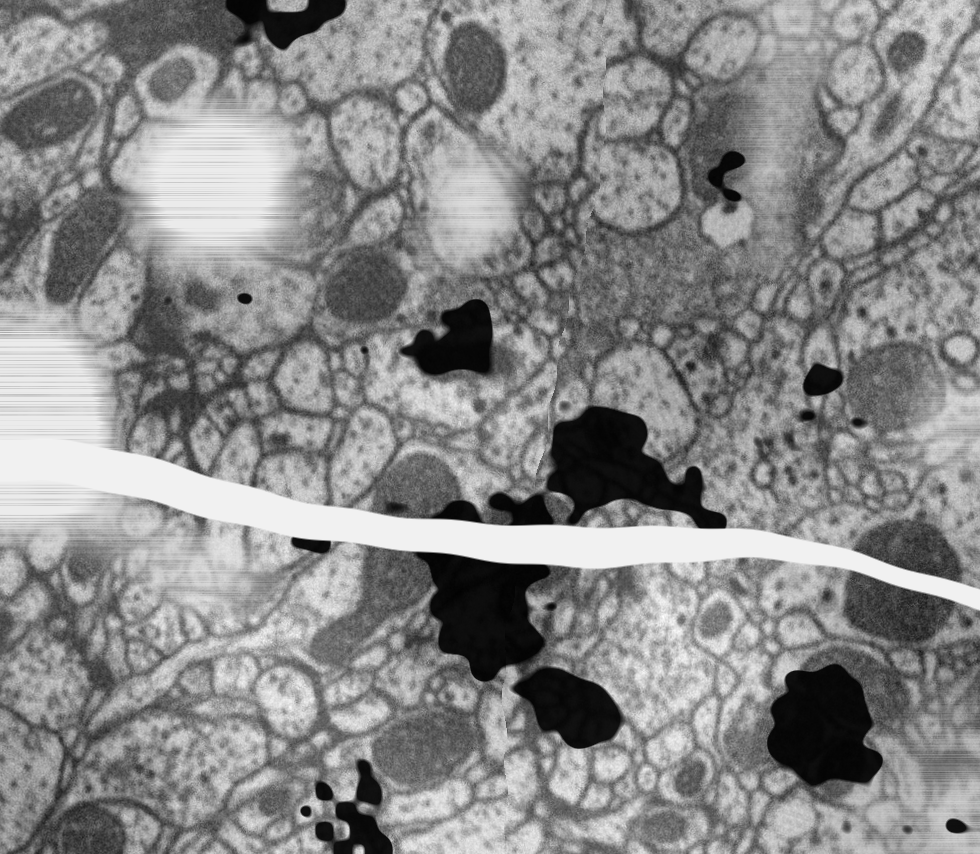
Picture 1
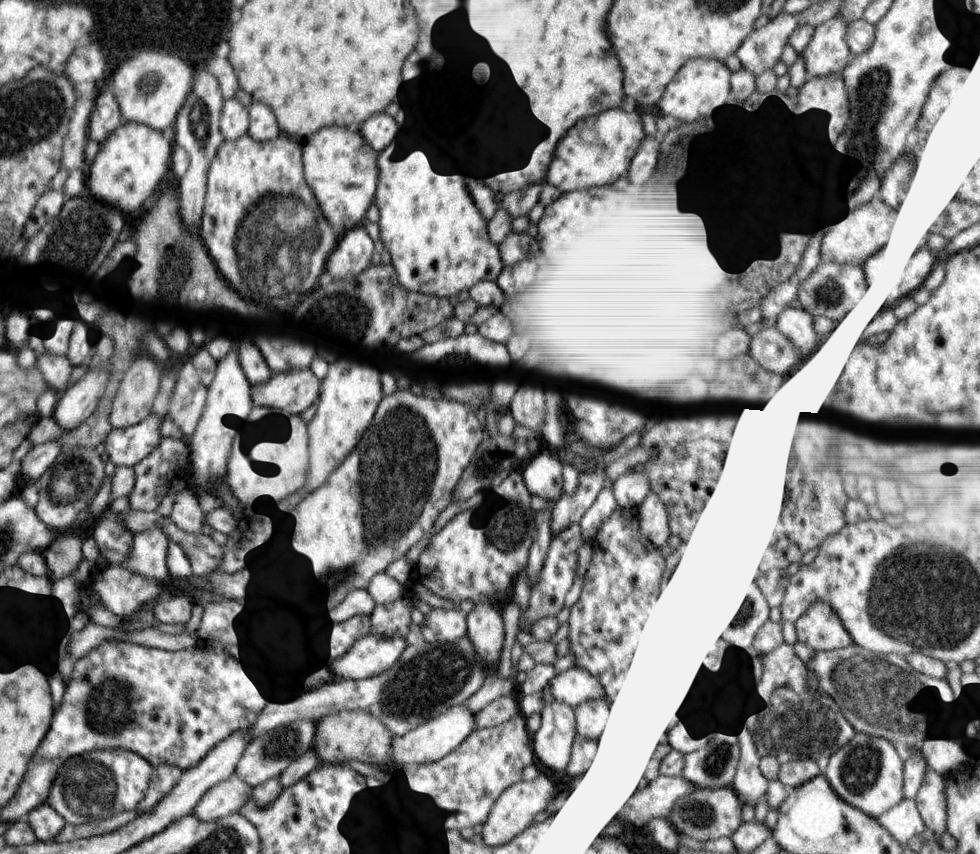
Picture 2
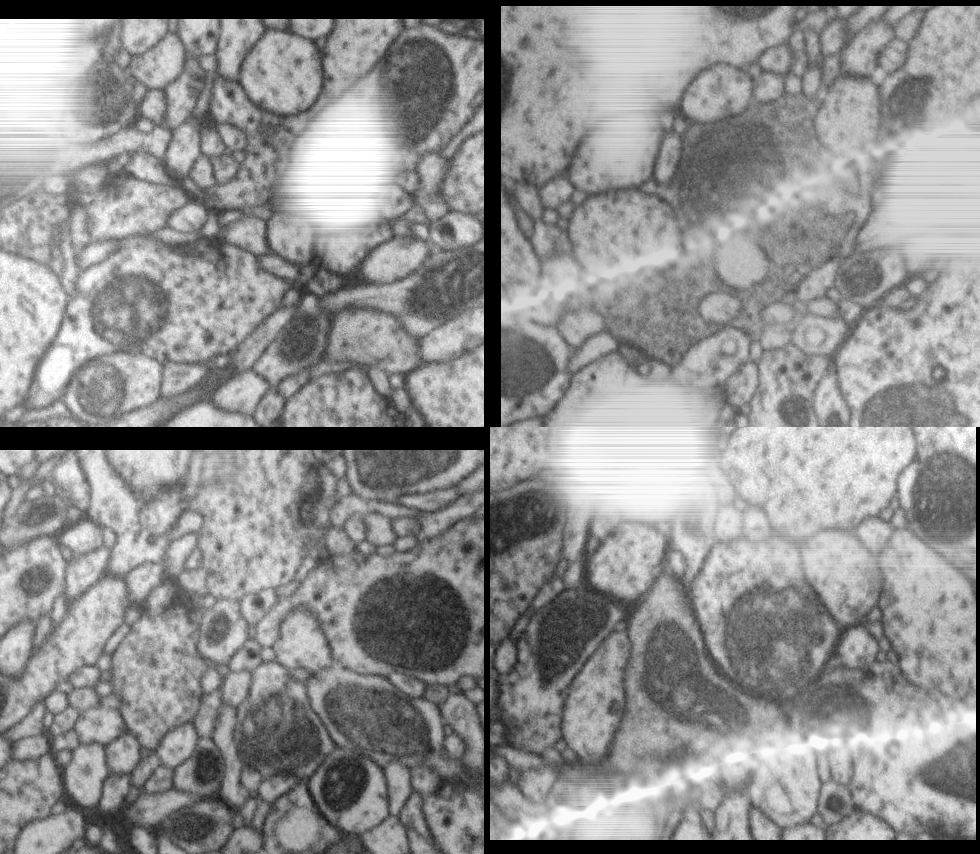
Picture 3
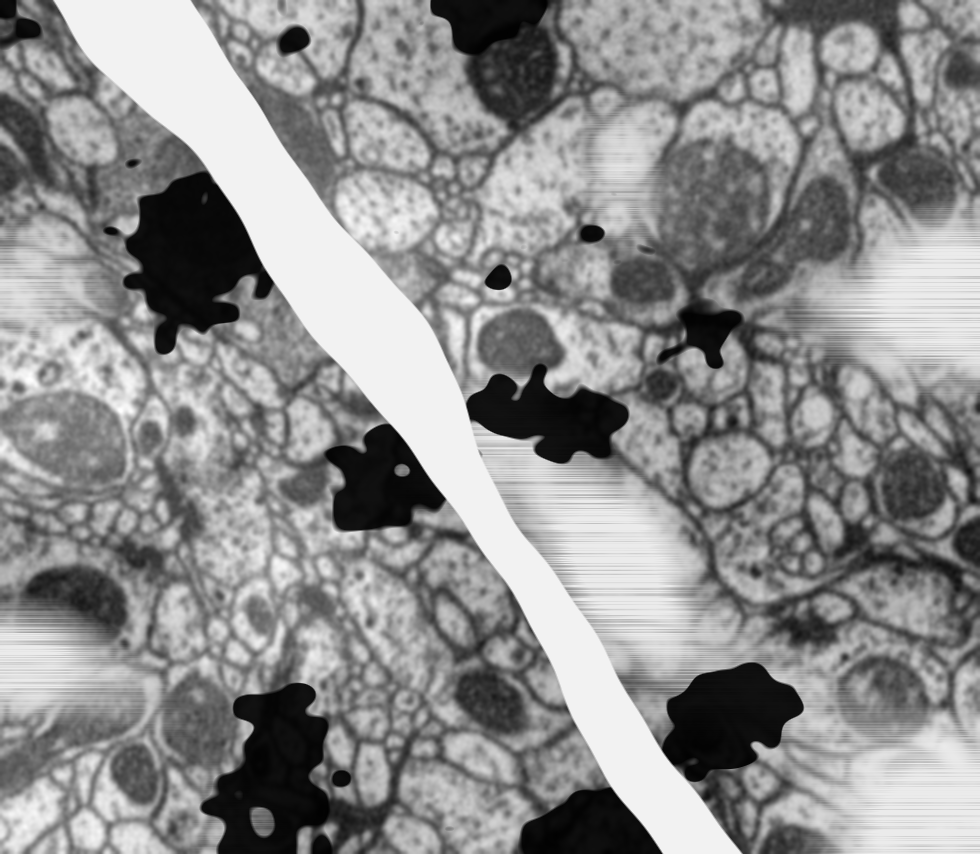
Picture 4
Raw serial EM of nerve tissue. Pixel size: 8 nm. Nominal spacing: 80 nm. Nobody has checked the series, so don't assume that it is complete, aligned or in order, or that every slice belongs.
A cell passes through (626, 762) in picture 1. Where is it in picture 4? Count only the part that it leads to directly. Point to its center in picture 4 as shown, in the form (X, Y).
(341, 748)

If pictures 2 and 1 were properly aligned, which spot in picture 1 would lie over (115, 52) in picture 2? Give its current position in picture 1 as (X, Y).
(138, 52)

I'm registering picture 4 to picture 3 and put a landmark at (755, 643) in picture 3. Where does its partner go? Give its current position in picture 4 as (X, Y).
(725, 211)

